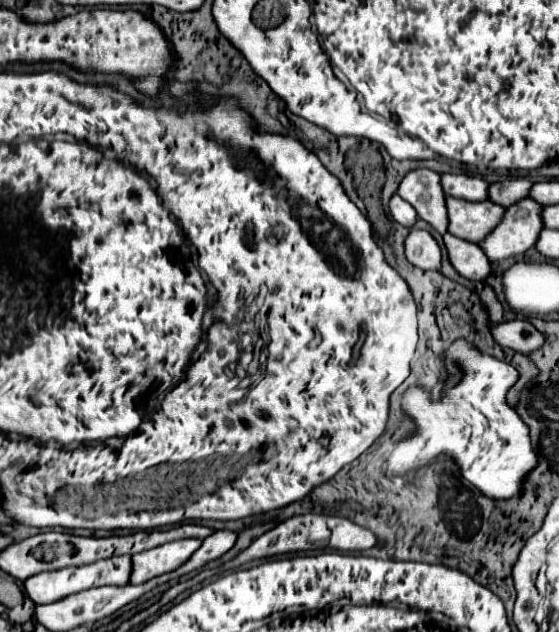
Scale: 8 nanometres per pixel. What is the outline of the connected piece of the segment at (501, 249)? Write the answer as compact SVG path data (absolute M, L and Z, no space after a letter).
M525 198L525 200L507 208L503 222L483 242L479 242L479 246L489 256L491 262L497 262L497 260L503 260L503 258L525 254L529 248L533 248L537 244L541 230L543 230L543 206L535 200Z

